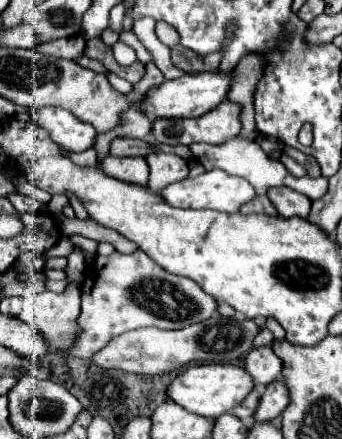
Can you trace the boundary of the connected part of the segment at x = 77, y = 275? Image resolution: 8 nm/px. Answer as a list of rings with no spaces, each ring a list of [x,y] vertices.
[[[74,247],[74,253],[68,257],[68,267],[66,267],[66,281],[76,281],[78,285],[82,283],[84,277],[84,257],[78,253],[80,247]]]

